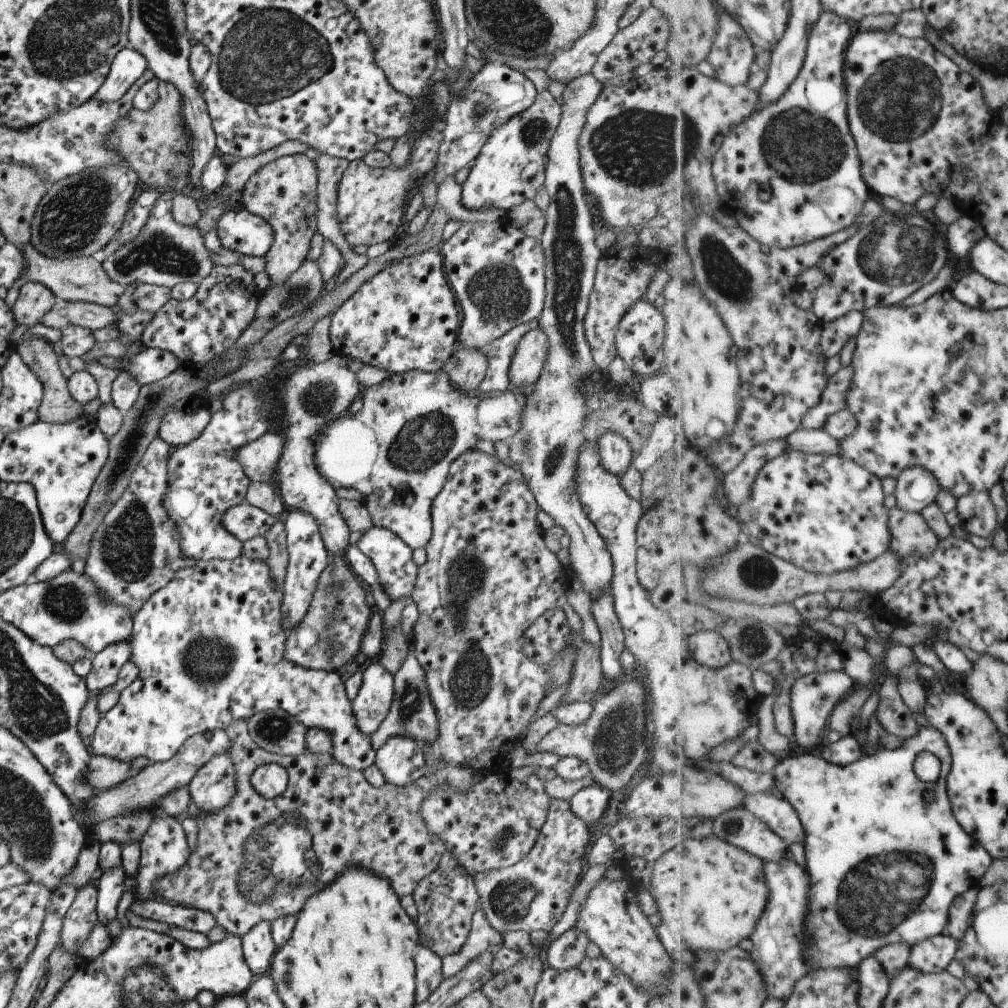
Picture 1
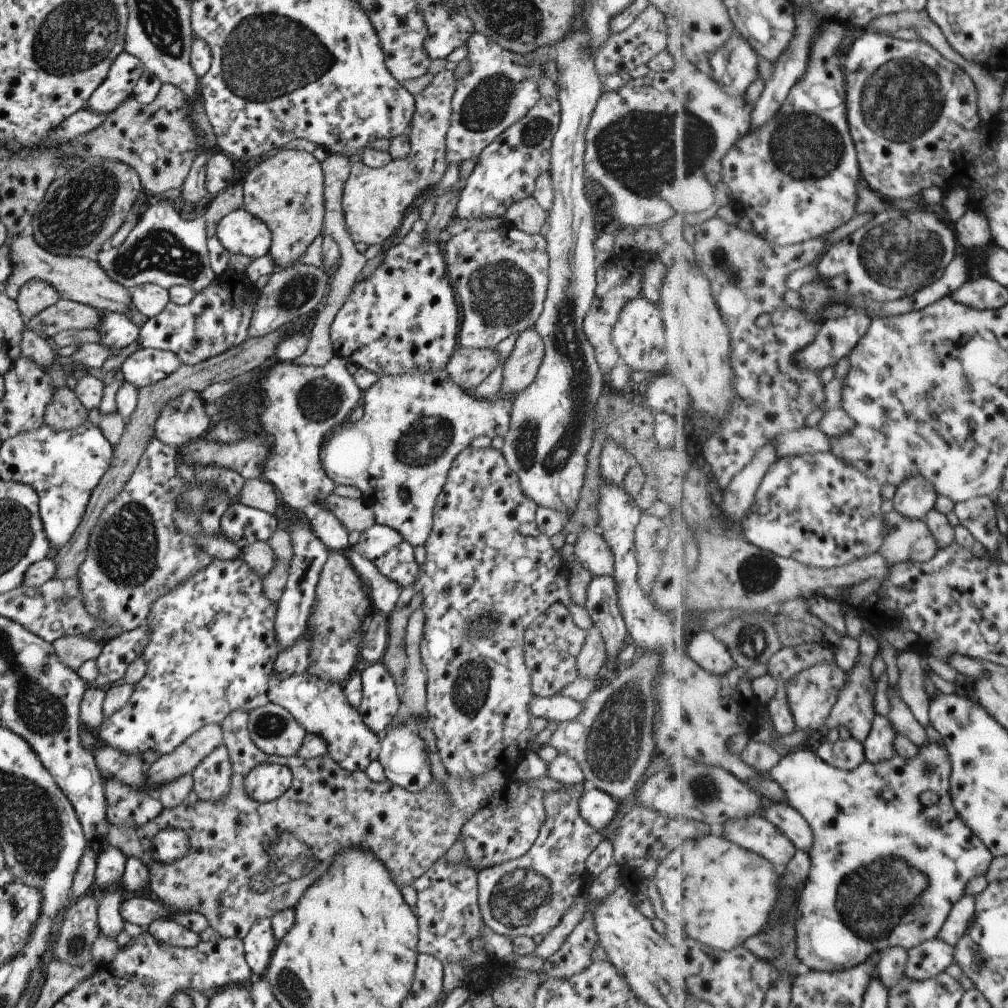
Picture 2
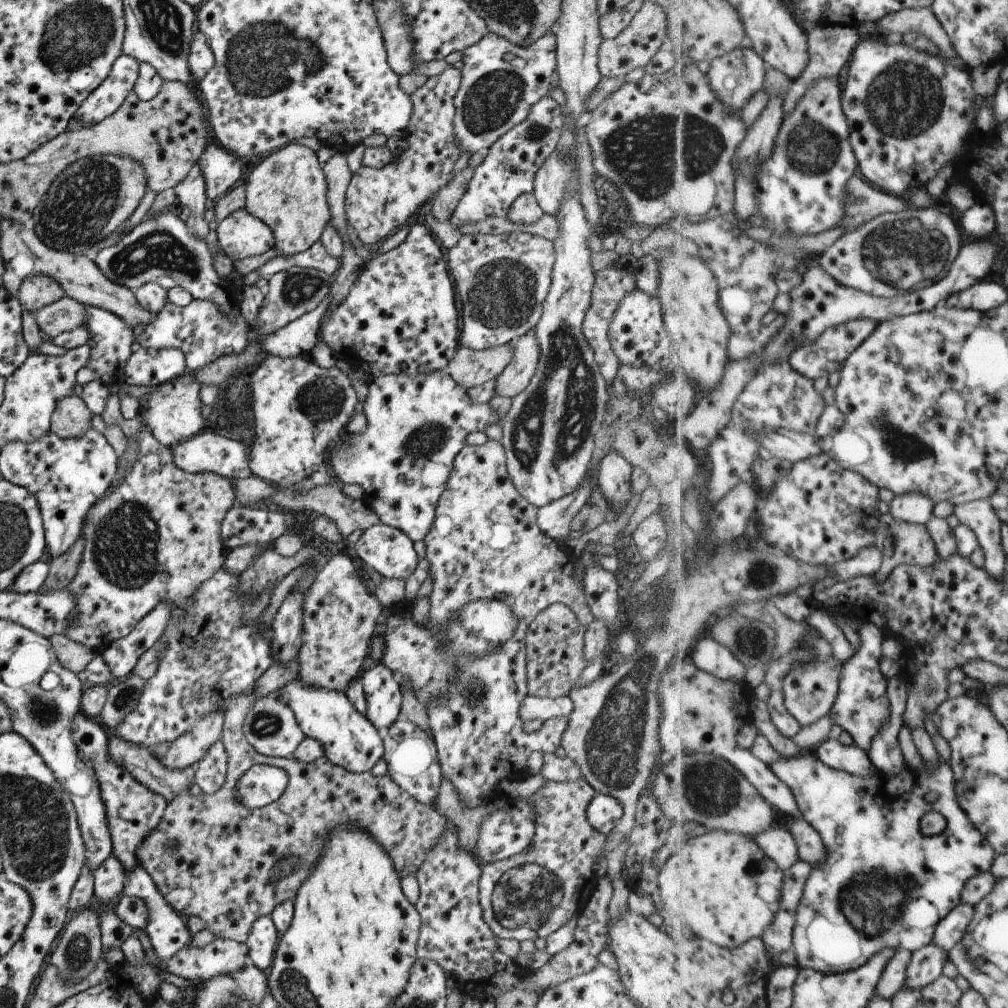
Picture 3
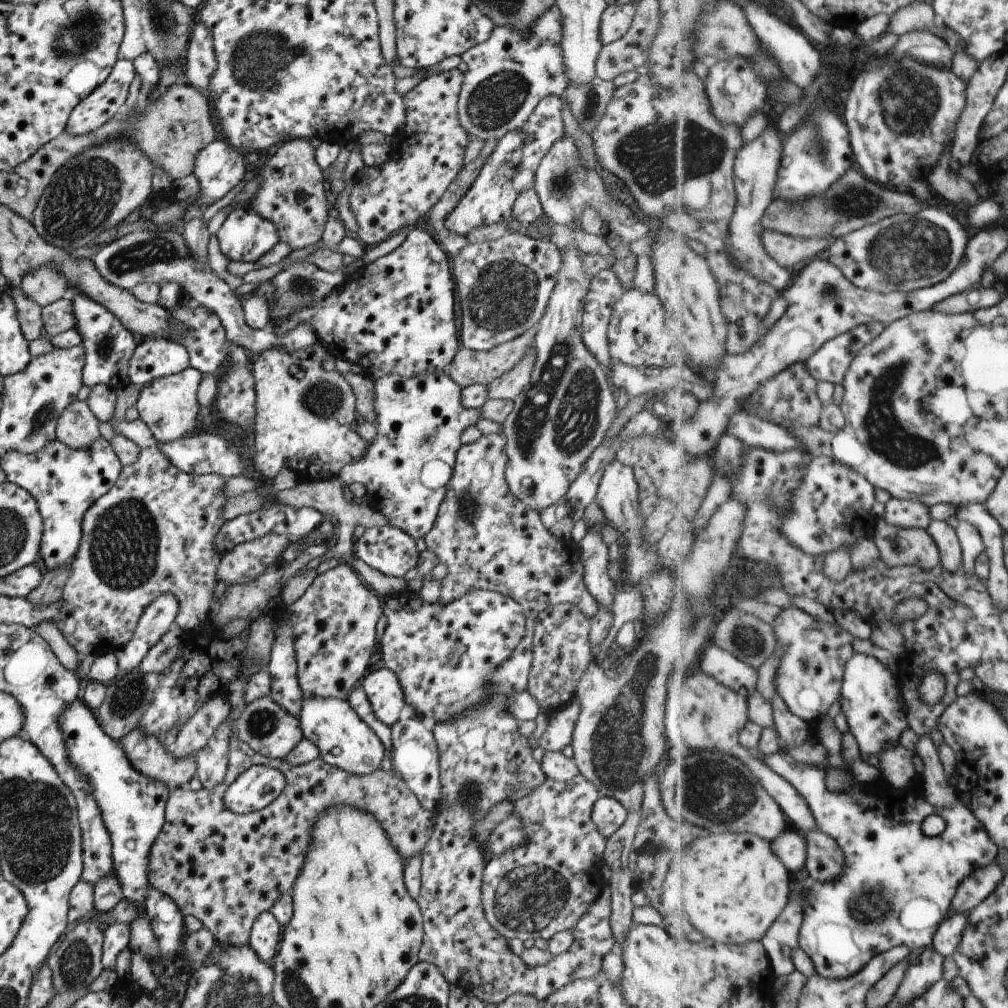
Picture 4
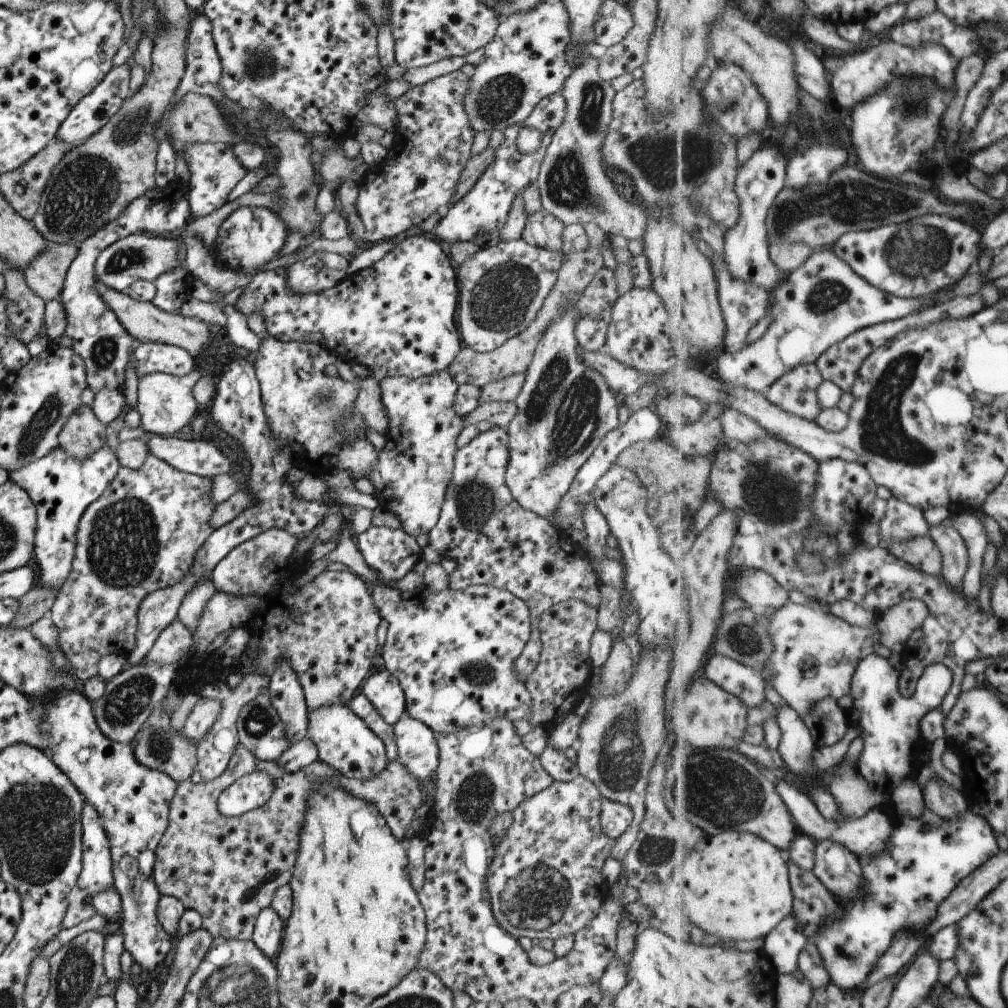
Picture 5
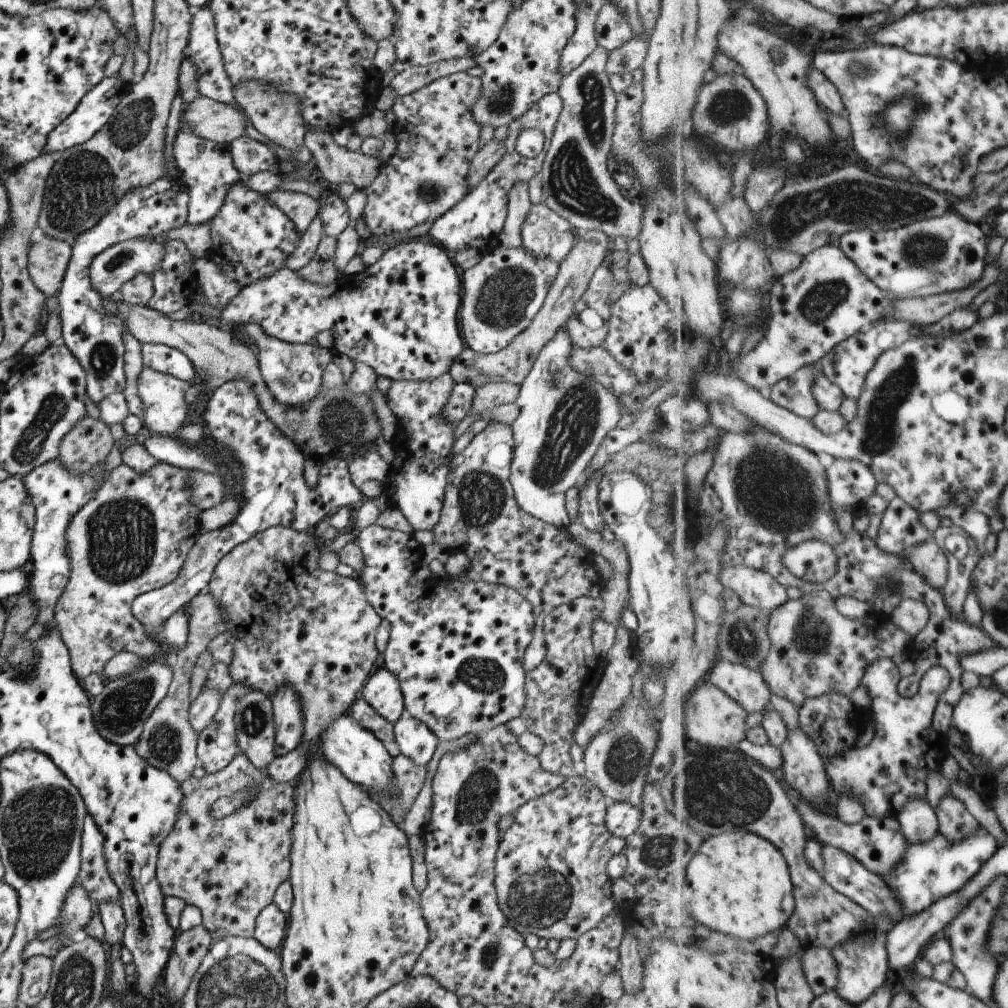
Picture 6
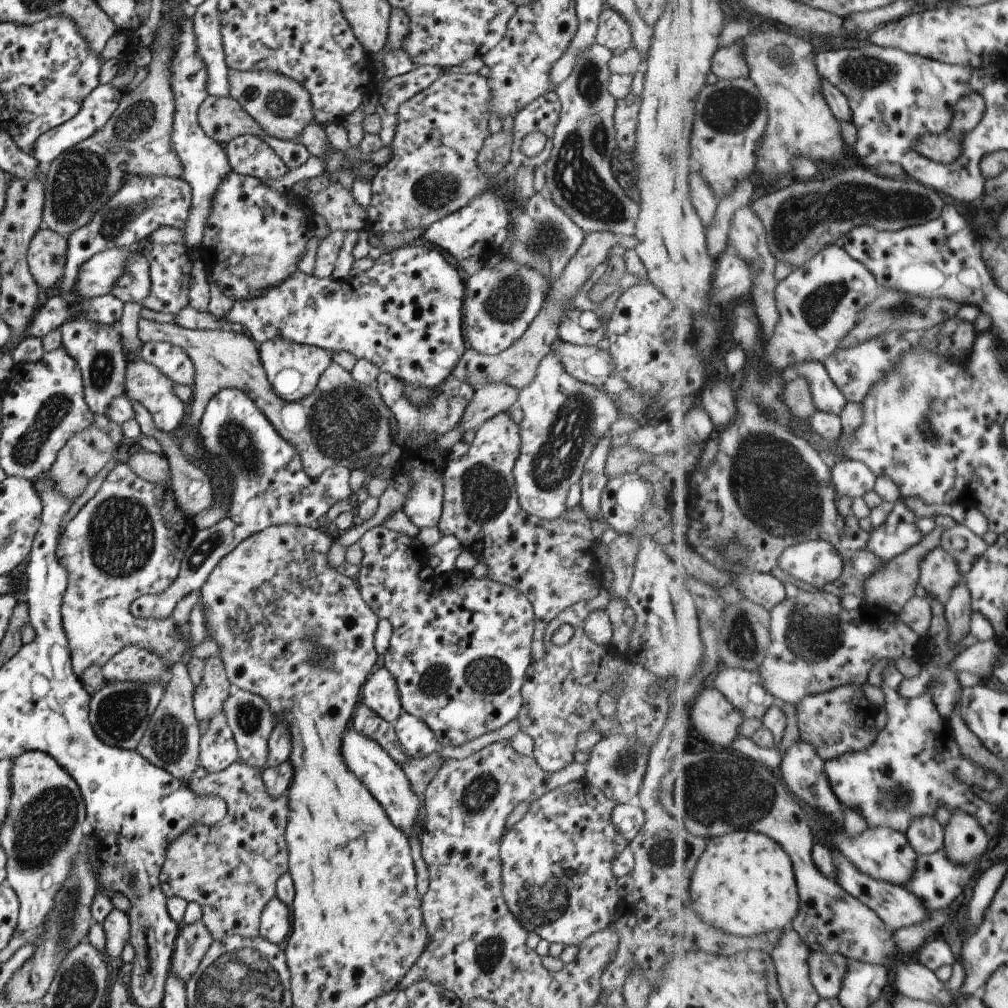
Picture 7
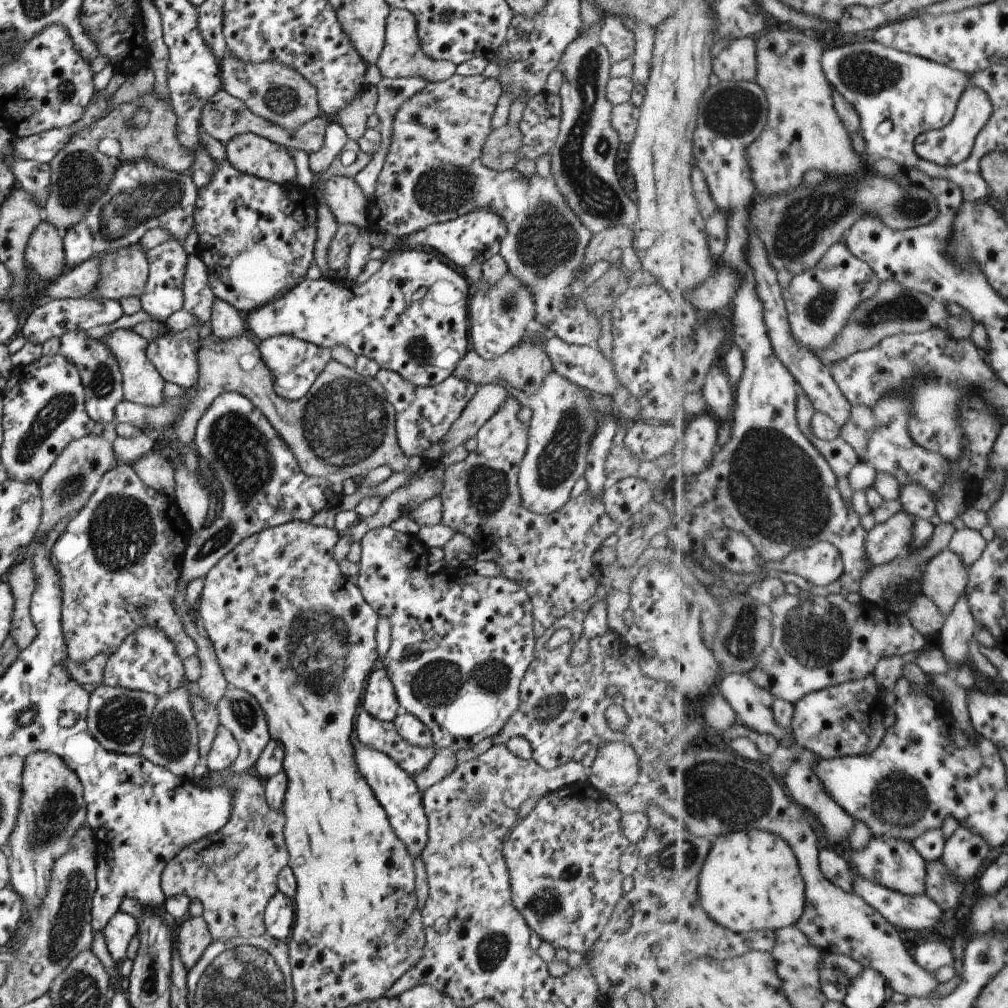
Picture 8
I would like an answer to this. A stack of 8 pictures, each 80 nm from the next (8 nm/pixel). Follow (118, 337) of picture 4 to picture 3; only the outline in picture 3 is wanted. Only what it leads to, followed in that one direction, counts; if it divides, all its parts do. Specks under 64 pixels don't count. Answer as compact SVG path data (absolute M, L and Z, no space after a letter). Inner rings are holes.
M83 305L83 310L85 315L84 327L89 333L86 345L90 348L90 358L76 372L76 383L84 385L95 380L102 381L103 376L108 376L113 382L122 381L123 367L131 354L131 343L135 340L131 331L132 328L113 313L99 307Z

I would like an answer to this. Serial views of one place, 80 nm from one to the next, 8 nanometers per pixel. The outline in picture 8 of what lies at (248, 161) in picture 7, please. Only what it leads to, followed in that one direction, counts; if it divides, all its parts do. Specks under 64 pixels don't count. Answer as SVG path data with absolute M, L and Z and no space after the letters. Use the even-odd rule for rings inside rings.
M235 135L224 144L224 152L229 164L243 174L278 185L291 182L295 177L295 165L287 149L262 136Z

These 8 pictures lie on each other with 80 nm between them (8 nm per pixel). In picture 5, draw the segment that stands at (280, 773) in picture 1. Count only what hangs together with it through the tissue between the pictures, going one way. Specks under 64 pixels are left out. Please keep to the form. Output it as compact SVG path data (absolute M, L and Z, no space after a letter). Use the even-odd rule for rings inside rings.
M253 771L230 782L230 785L216 800L220 815L232 817L243 814L262 805L271 794L274 783L268 775Z

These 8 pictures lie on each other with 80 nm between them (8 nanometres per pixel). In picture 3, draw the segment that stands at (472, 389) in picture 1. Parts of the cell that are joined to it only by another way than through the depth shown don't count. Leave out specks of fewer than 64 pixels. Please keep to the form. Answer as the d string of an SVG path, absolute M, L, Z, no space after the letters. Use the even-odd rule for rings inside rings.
M514 341L501 346L476 351L469 347L456 348L444 370L455 384L465 390L493 381L511 362Z

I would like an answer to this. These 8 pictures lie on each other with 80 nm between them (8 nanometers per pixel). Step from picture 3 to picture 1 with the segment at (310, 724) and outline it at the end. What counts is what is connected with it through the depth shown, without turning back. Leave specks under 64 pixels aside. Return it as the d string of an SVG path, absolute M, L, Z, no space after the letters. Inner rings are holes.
M241 554L233 560L199 559L192 567L179 569L163 588L151 594L147 602L141 606L132 618L132 629L129 636L131 652L128 660L138 666L138 675L129 686L119 692L119 698L117 698L115 704L99 718L92 736L86 742L91 756L107 756L107 758L115 758L117 762L130 761L137 756L145 756L149 762L153 763L166 761L177 752L177 749L187 738L195 733L205 733L215 729L225 730L226 726L231 722L247 720L256 712L267 709L283 709L291 716L295 716L305 728L318 728L327 731L332 740L330 755L341 766L362 771L373 764L375 751L371 746L370 738L369 736L366 737L359 729L356 729L350 700L346 697L344 684L335 671L304 669L284 658L287 633L282 628L281 601L282 594L272 586L270 570L266 565L266 561L254 561Z

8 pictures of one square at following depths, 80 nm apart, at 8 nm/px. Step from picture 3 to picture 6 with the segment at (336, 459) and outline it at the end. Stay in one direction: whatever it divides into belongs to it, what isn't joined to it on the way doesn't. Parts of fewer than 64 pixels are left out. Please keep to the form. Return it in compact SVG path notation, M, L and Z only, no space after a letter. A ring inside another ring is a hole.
M448 372L435 380L413 381L389 379L385 400L397 420L397 432L391 440L393 459L389 465L389 508L397 508L413 531L432 530L439 520L447 472L453 446L452 431L456 423L443 420L441 410L453 390Z

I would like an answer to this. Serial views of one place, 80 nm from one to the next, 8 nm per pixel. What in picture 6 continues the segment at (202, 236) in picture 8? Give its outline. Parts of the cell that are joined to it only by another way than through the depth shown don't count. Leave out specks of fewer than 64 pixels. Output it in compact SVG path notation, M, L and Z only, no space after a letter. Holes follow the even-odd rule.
M240 180L227 190L221 208L208 222L211 246L205 257L240 288L282 268L300 239L289 217Z

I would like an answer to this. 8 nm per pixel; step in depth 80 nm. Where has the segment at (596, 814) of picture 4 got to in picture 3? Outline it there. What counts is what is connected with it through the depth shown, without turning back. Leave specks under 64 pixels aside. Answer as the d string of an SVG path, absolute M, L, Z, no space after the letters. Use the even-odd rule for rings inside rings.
M596 793L586 808L586 821L602 835L606 835L616 825L621 815L620 802L601 793Z

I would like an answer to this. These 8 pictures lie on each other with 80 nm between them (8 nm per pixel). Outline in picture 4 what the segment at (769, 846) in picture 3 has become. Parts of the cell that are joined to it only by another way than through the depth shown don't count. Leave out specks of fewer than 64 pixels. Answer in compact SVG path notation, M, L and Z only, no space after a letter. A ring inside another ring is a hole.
M792 827L772 842L774 851L786 864L791 873L806 870L808 861L808 840L806 835Z

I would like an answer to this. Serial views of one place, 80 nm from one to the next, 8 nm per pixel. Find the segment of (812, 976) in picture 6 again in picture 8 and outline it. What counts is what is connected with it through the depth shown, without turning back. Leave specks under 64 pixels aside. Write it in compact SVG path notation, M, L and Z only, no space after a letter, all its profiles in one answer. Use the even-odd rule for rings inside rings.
M827 953L820 964L820 981L829 1001L844 1002L849 987L864 971L864 966L852 956Z

